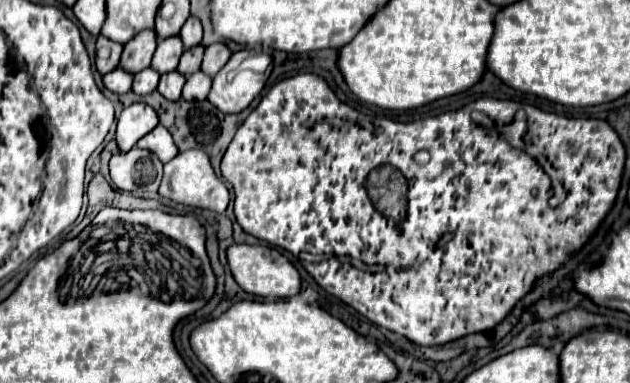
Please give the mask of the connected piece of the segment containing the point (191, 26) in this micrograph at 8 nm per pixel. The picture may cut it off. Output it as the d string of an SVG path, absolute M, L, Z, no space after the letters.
M189 18L189 20L183 24L181 32L179 32L179 38L181 38L181 42L183 42L183 48L193 48L193 46L197 46L197 44L201 42L201 36L203 36L203 28L201 28L201 22L195 20L195 18Z

